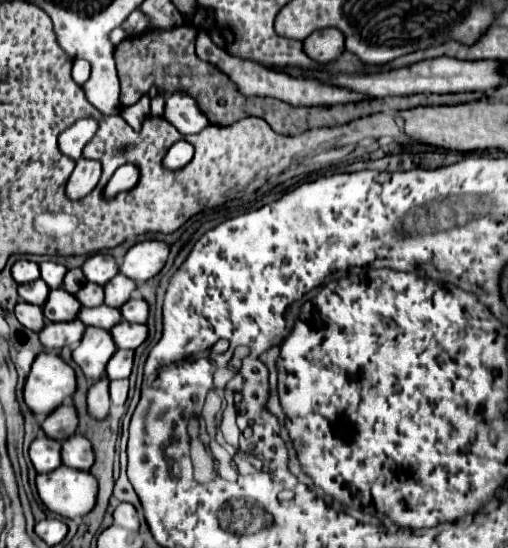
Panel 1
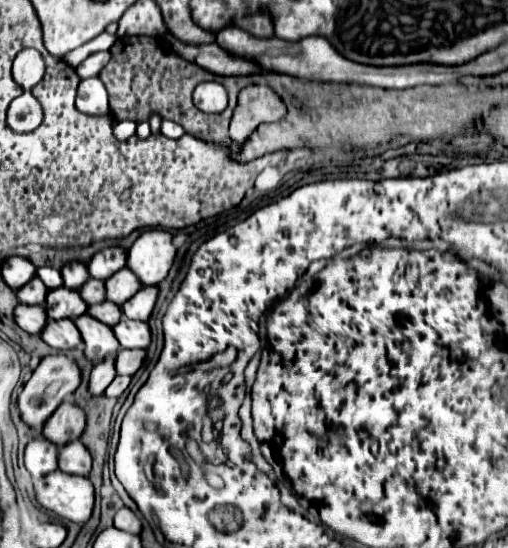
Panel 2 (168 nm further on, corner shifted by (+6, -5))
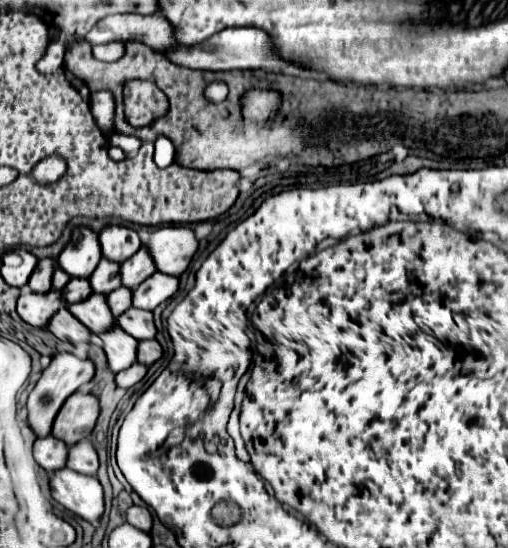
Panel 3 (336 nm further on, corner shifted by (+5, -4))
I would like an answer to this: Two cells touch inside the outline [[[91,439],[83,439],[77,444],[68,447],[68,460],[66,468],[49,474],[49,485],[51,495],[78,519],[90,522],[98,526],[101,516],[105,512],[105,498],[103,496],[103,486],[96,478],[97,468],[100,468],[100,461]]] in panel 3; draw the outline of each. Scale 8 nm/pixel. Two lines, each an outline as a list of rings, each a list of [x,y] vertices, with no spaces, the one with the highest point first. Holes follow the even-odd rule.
[[[83,439],[77,444],[68,447],[68,460],[66,467],[85,474],[87,476],[96,476],[97,468],[100,468],[100,461],[97,458],[97,452],[91,439]]]
[[[66,467],[49,474],[51,495],[78,519],[98,526],[105,512],[103,486],[96,476],[79,474]]]

